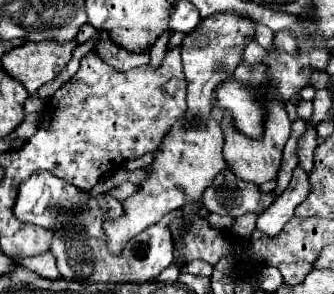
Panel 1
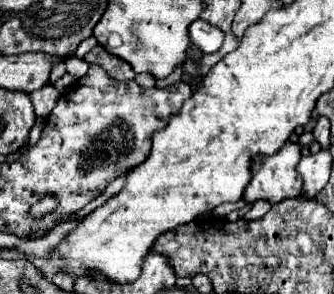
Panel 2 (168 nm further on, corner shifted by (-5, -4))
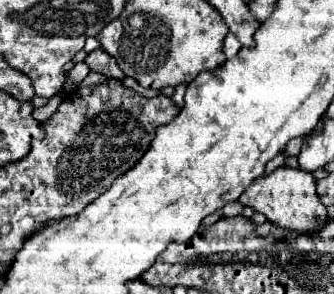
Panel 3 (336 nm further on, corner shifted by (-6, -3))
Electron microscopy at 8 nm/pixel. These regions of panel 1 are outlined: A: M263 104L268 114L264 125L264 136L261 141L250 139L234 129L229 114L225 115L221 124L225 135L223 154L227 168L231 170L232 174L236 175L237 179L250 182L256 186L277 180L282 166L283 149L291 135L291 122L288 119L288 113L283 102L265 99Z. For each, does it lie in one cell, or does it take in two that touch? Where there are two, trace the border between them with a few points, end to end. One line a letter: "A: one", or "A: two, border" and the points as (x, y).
A: one

